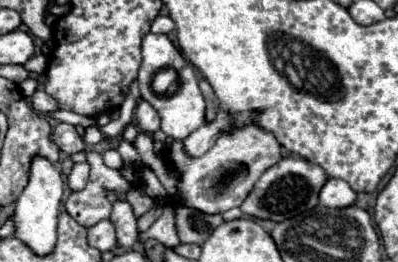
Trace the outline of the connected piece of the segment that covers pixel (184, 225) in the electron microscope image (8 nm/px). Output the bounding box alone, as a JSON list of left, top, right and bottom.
[176,204,222,244]

